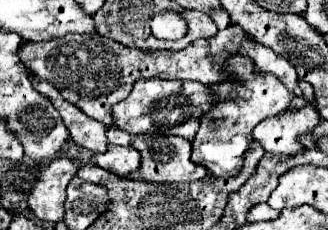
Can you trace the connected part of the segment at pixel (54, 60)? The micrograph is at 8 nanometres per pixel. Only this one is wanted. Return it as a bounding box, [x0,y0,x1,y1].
[18,26,302,126]

